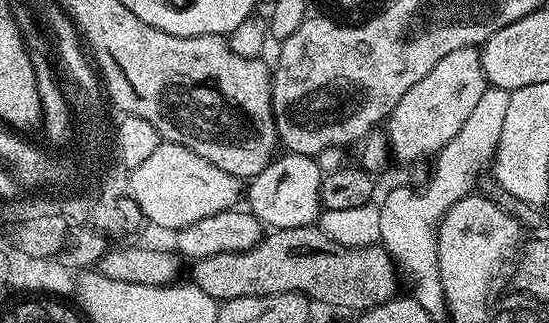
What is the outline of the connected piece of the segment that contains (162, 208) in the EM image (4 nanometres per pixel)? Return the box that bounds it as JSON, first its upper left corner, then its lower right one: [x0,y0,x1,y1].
[128,141,242,232]

